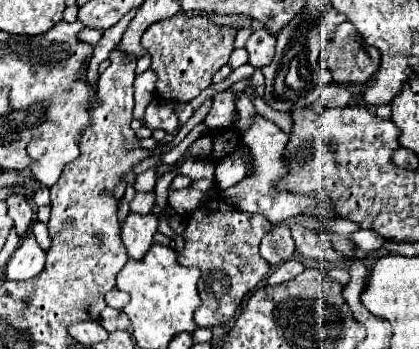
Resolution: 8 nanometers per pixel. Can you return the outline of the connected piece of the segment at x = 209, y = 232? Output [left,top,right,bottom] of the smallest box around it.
[178,199,270,327]

